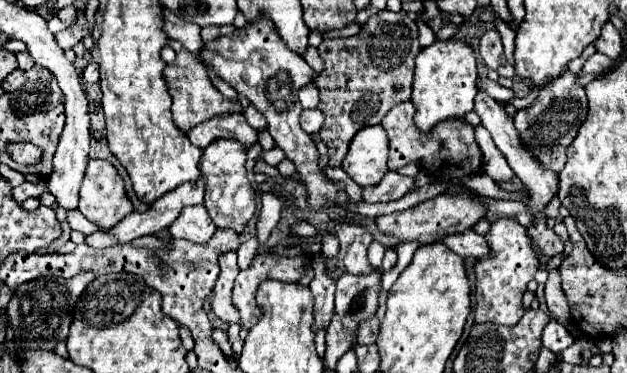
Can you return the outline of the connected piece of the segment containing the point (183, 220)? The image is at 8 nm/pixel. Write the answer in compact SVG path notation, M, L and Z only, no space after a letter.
M207 208L181 210L179 218L169 226L169 232L173 234L173 238L183 238L197 244L205 244L215 230L217 228L209 218Z

